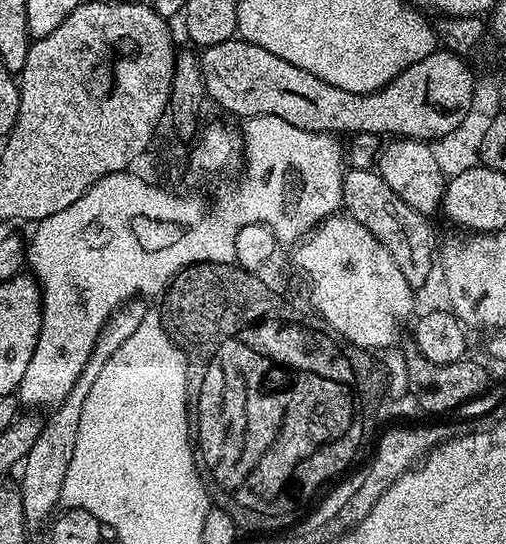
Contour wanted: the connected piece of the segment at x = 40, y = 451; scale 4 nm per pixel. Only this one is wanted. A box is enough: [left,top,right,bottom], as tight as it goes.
[18,300,145,527]

